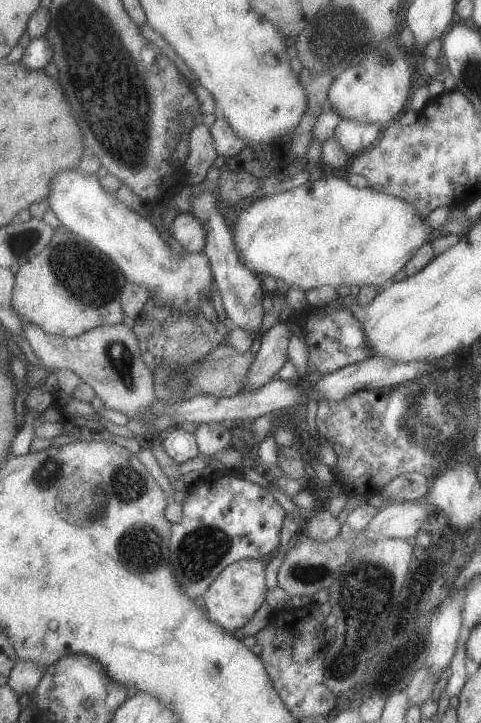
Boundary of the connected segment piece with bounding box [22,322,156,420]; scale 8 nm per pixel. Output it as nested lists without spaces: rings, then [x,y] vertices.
[[[22,322],[23,337],[29,343],[35,358],[38,359],[37,366],[28,366],[26,368],[27,386],[43,386],[46,381],[46,374],[56,373],[58,370],[70,370],[81,380],[81,383],[87,384],[93,391],[94,396],[99,398],[106,409],[116,410],[126,415],[127,418],[139,418],[139,420],[151,420],[149,406],[156,400],[153,391],[153,376],[142,360],[142,353],[139,350],[137,338],[133,332],[122,323],[117,325],[97,326],[88,332],[83,332],[80,336],[65,338],[63,336],[53,336],[43,334],[36,326],[31,326],[29,322]]]

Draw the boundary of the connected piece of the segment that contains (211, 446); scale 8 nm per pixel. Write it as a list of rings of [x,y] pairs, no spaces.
[[[219,422],[199,424],[194,432],[198,452],[207,457],[218,456],[229,448],[232,433],[229,425]]]

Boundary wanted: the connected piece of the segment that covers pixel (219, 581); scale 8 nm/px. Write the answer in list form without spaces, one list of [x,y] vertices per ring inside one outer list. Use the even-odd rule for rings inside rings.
[[[239,560],[229,564],[202,596],[209,620],[227,633],[243,628],[265,601],[265,568],[264,560]]]

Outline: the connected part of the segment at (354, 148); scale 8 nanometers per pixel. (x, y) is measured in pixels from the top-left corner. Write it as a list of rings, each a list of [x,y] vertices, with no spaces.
[[[341,118],[334,129],[334,137],[347,158],[351,158],[373,147],[379,140],[381,129],[379,124],[359,124],[359,122]]]

